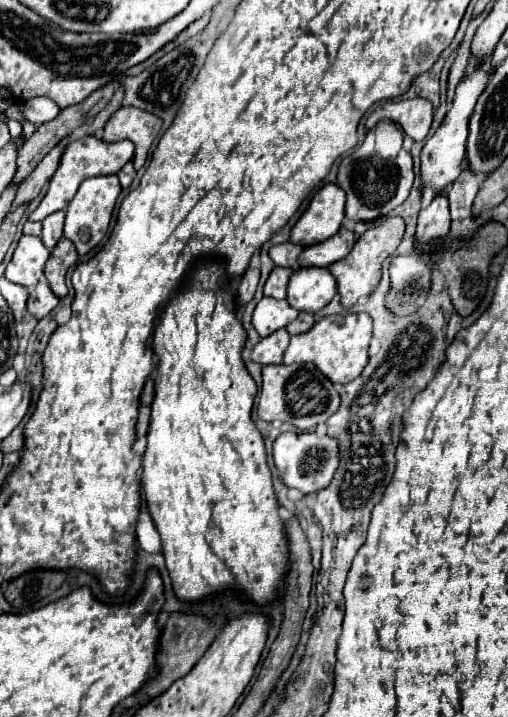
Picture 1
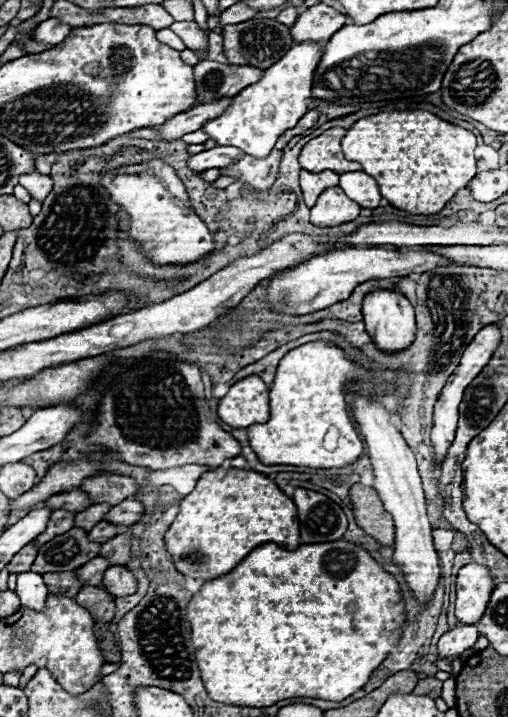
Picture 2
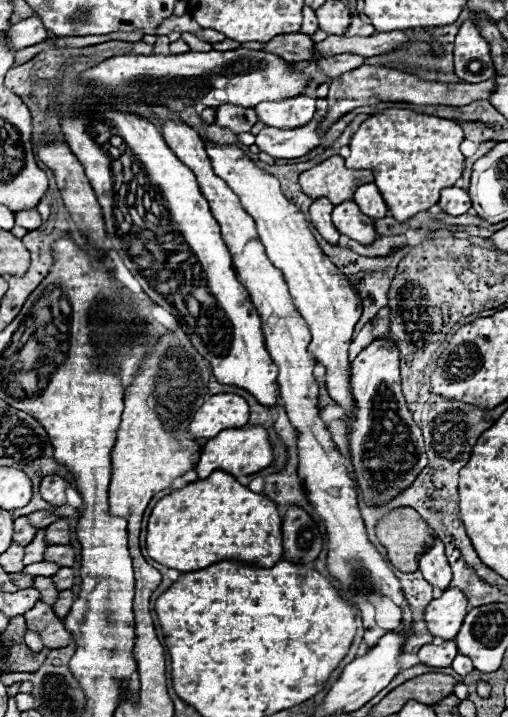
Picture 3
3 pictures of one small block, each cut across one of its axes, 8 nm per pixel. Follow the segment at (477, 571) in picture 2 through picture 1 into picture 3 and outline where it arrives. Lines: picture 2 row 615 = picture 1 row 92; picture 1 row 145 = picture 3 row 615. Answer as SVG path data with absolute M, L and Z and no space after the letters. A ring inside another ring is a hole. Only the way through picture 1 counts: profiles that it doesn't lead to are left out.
M446 588L440 598L434 598L424 614L432 636L442 640L454 640L460 632L460 624L468 614L468 598L458 588Z

